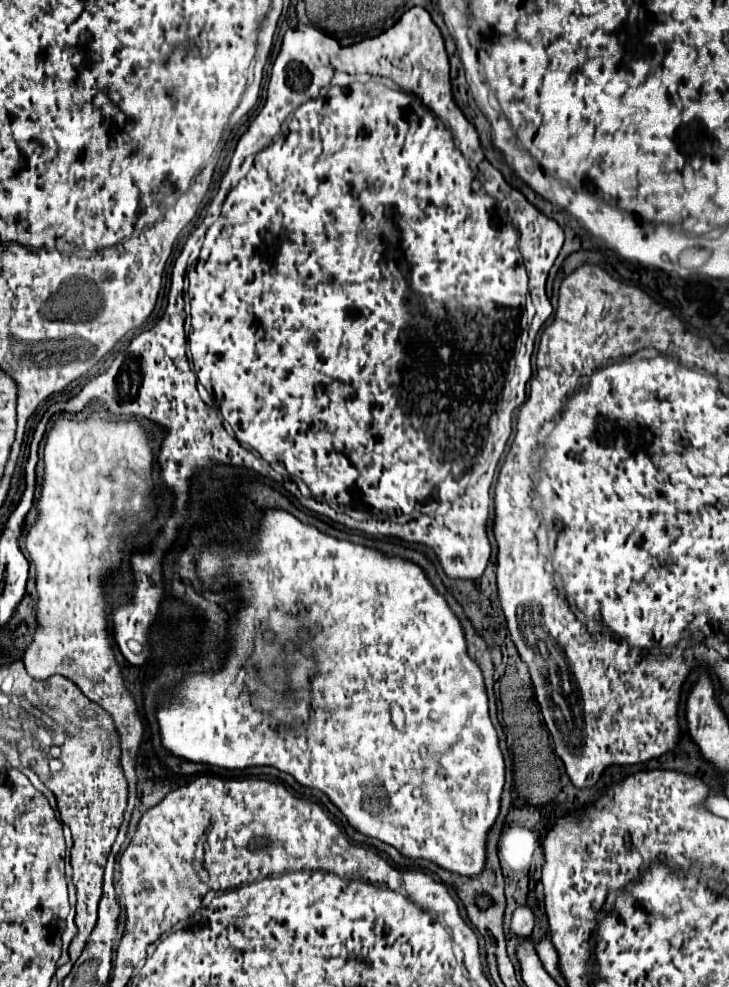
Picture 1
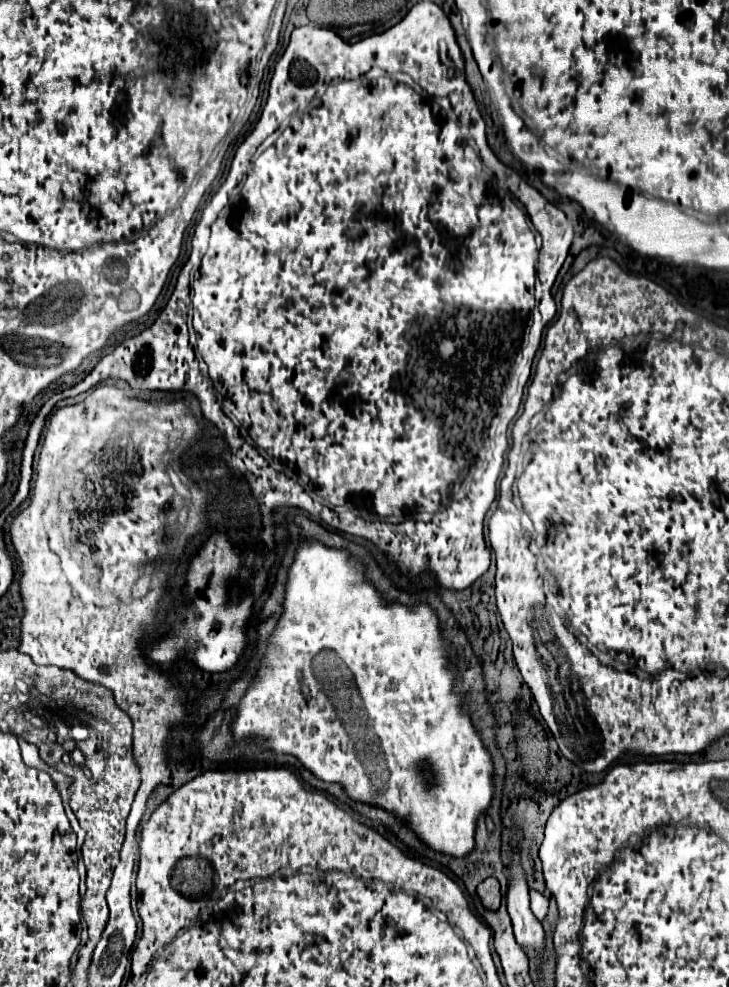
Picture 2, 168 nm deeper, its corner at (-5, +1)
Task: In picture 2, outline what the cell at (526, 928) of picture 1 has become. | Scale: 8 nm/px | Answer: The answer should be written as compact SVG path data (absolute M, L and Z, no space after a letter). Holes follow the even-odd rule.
M531 890L531 912L535 914L537 920L543 920L543 918L545 918L547 906L549 906L549 900L547 900L545 896L541 896L539 892Z

